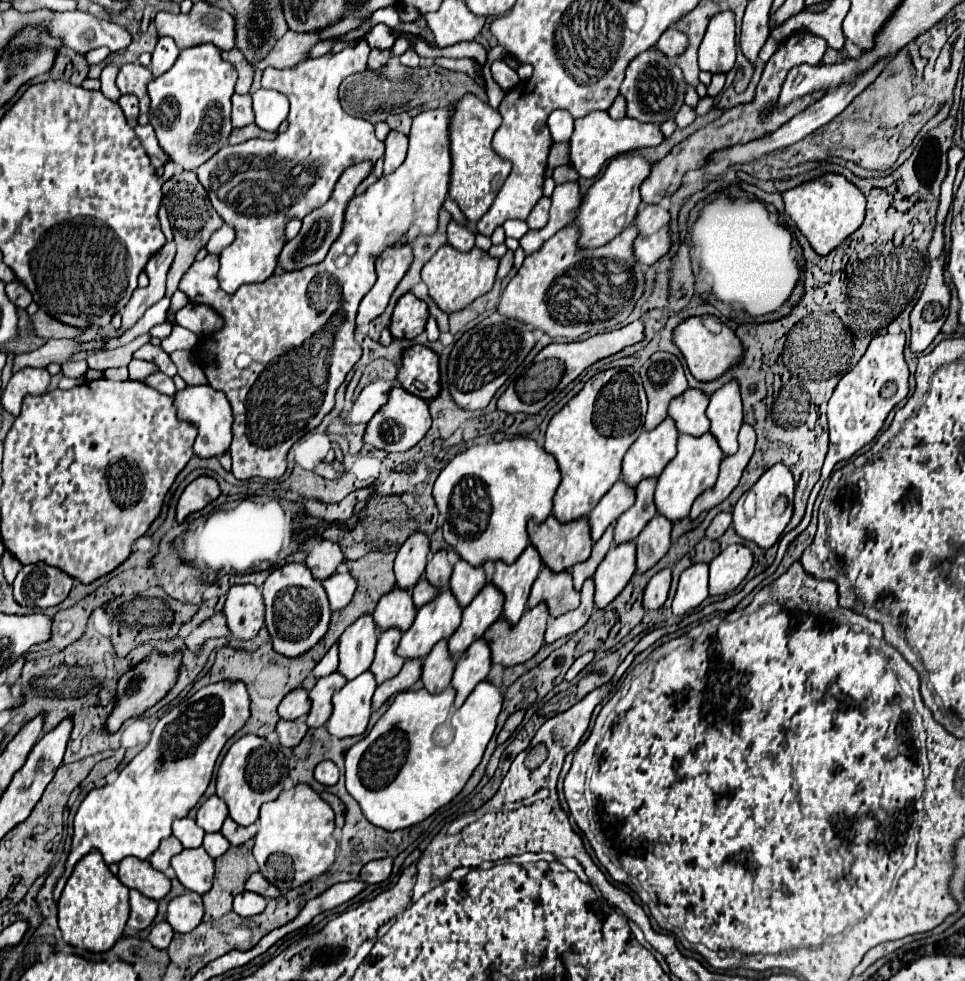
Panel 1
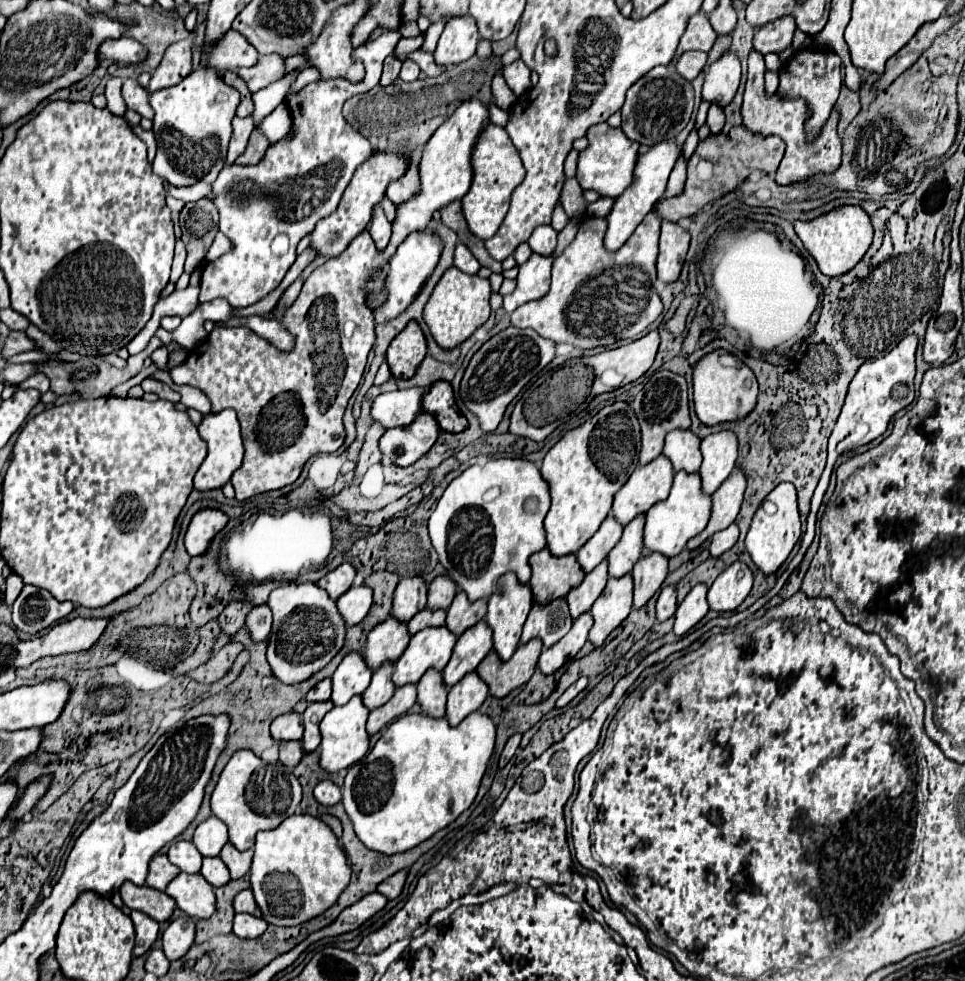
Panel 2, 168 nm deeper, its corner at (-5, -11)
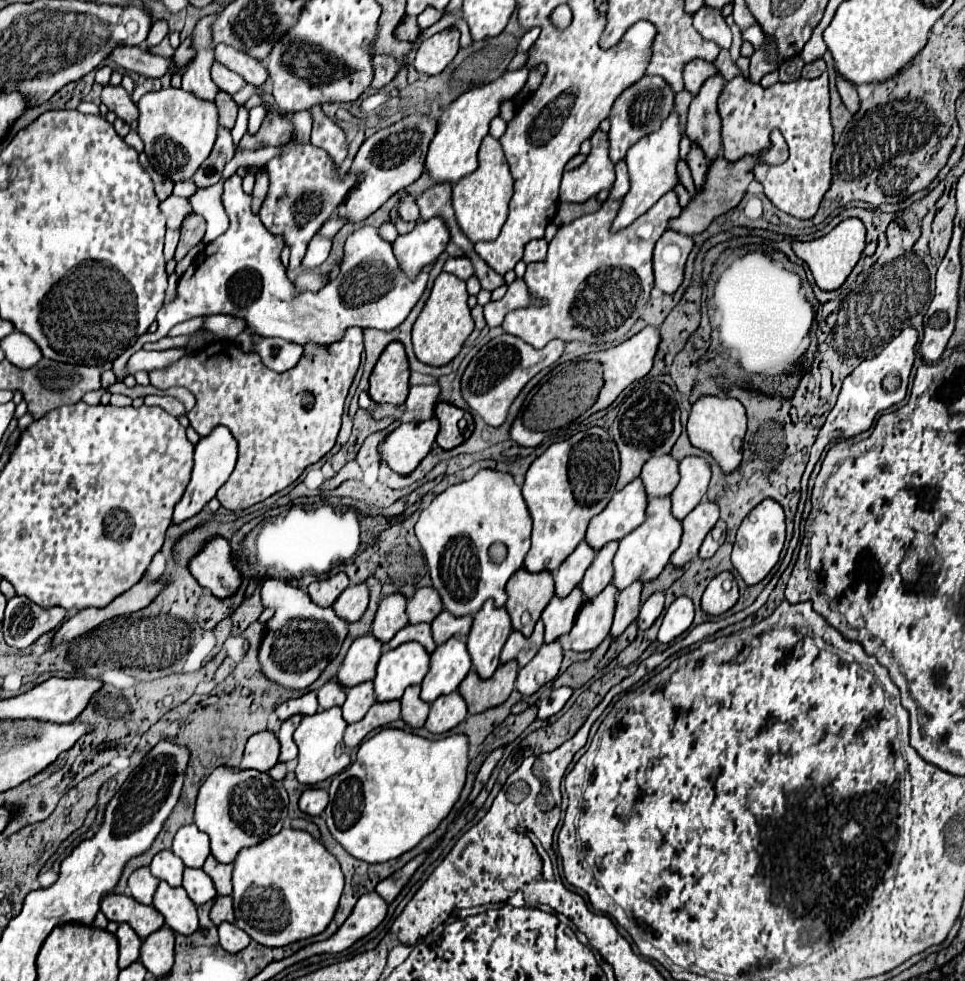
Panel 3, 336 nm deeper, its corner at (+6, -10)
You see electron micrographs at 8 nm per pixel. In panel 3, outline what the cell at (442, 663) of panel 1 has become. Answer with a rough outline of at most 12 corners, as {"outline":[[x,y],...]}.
{"outline":[[409,686],[401,698],[401,720],[421,728],[429,704],[419,698],[419,686]]}

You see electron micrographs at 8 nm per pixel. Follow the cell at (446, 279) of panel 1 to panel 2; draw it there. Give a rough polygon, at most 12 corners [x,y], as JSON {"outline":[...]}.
{"outline":[[450,267],[424,319],[452,349],[490,317],[488,279]]}

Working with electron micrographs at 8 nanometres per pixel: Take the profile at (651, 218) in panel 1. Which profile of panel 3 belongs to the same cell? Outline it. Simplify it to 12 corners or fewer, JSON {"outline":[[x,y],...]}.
{"outline":[[667,230],[655,244],[655,286],[675,294],[693,238]]}

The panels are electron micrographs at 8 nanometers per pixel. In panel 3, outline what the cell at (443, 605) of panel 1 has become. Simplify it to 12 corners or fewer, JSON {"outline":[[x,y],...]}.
{"outline":[[417,642],[381,654],[377,702],[421,684],[429,654]]}

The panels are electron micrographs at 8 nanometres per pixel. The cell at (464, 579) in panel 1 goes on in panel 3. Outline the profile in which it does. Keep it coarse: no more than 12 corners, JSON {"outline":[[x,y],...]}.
{"outline":[[443,610],[431,624],[437,646],[453,636],[467,638],[469,616]]}

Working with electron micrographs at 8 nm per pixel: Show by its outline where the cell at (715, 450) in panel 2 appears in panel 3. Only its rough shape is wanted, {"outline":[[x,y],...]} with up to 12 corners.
{"outline":[[703,458],[679,464],[671,512],[683,520],[705,496],[711,468]]}

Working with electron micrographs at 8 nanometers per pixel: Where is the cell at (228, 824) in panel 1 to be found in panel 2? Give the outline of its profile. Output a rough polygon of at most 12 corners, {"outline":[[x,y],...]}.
{"outline":[[232,843],[220,851],[230,869],[230,877],[238,879],[250,871],[252,849],[238,851]]}

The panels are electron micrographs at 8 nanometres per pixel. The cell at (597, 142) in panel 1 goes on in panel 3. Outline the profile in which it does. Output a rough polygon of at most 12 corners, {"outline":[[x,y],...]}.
{"outline":[[607,134],[587,160],[563,174],[561,202],[585,202],[615,182]]}

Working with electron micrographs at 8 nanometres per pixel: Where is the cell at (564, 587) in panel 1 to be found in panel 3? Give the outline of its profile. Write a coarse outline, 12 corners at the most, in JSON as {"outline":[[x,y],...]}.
{"outline":[[543,622],[533,634],[511,634],[501,664],[515,660],[523,668],[543,646]]}

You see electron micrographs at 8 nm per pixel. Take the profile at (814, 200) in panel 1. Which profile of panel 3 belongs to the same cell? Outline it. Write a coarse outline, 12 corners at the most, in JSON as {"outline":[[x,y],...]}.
{"outline":[[843,220],[793,242],[821,290],[837,290],[865,250],[865,226]]}

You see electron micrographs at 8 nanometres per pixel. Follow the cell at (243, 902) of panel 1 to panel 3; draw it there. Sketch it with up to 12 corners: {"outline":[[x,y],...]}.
{"outline":[[235,924],[219,926],[219,944],[225,952],[237,954],[251,938]]}

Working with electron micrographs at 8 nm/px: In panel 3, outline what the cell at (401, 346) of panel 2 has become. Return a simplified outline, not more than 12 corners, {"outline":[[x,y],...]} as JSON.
{"outline":[[399,342],[383,350],[369,376],[369,398],[401,406],[409,392]]}

